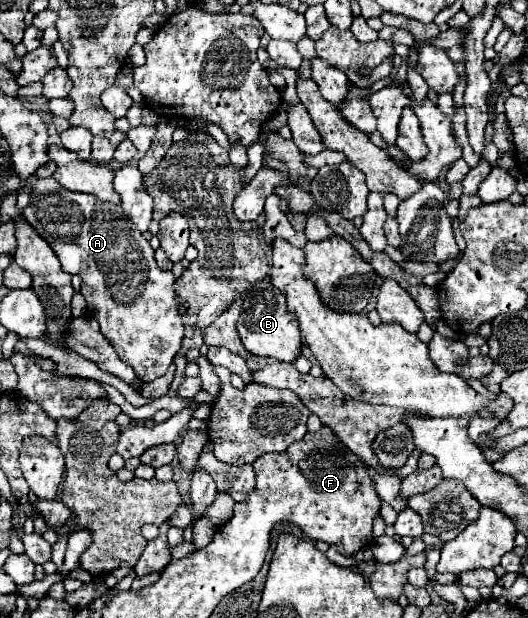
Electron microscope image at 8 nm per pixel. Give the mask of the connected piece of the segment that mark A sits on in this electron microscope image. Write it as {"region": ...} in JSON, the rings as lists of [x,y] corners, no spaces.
{"region":[[[53,178],[37,180],[37,184],[29,186],[29,194],[29,206],[23,210],[25,220],[57,252],[63,270],[81,276],[81,294],[87,300],[87,310],[99,322],[103,336],[113,344],[119,358],[129,364],[137,376],[145,376],[145,380],[149,382],[163,376],[171,366],[175,354],[181,350],[183,340],[181,316],[169,316],[171,308],[157,308],[157,304],[171,306],[173,302],[173,274],[157,266],[153,258],[153,248],[143,238],[143,234],[133,228],[133,222],[121,212],[121,206],[101,202],[91,194],[71,192]]]}

